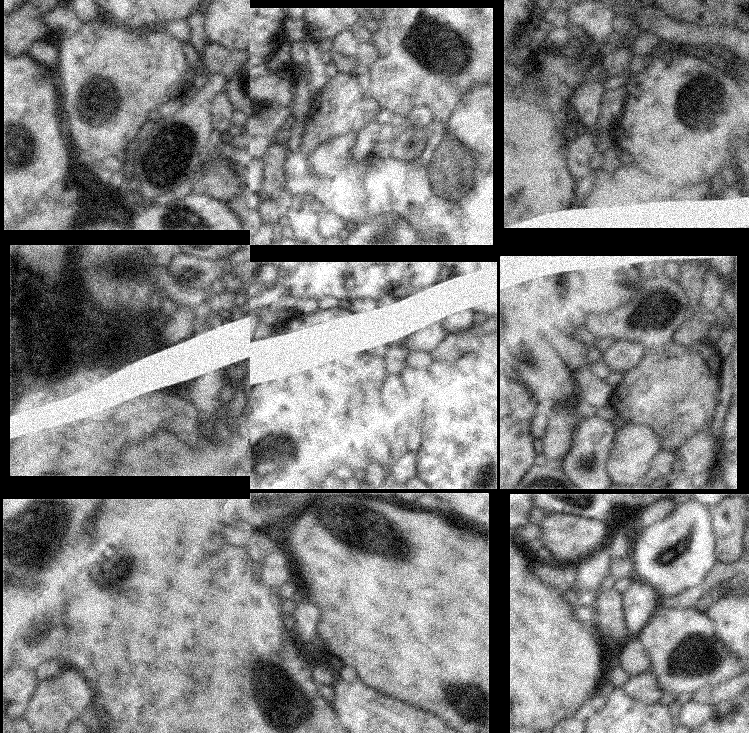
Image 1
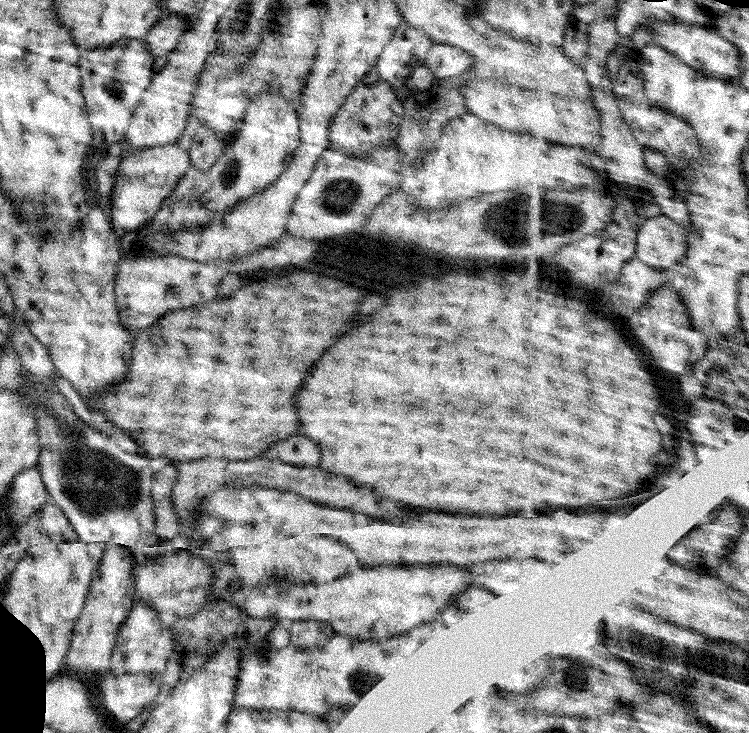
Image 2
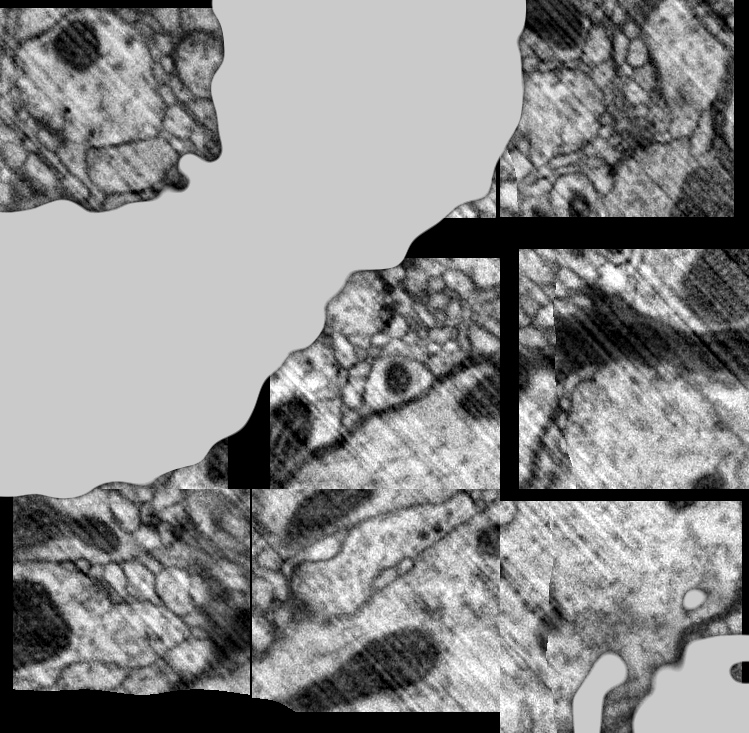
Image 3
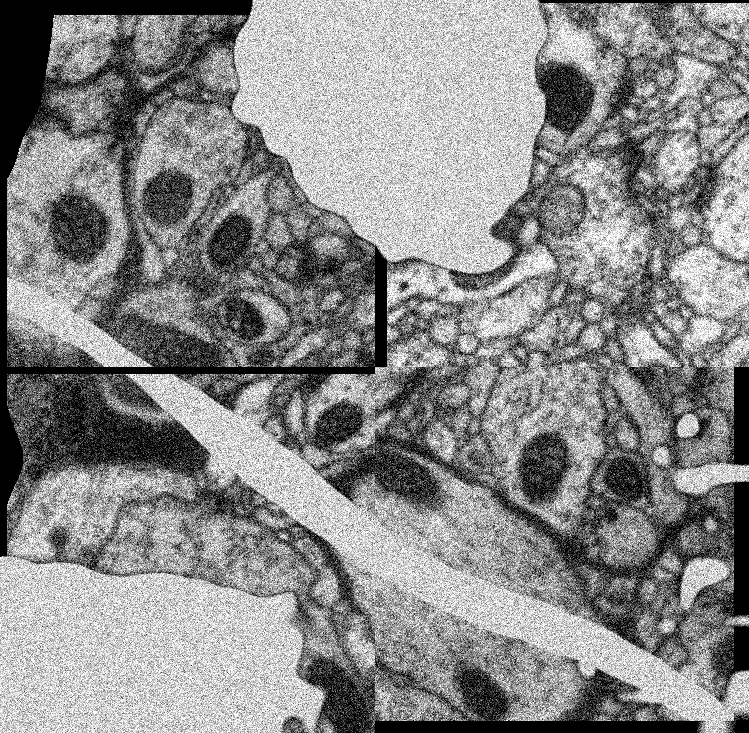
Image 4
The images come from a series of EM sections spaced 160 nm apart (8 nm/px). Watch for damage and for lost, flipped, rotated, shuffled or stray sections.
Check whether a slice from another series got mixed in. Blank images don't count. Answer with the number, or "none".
2

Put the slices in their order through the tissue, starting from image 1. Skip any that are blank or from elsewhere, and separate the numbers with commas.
1, 4, 3

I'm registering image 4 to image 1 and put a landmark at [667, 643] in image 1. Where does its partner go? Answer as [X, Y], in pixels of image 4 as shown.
[703, 642]

